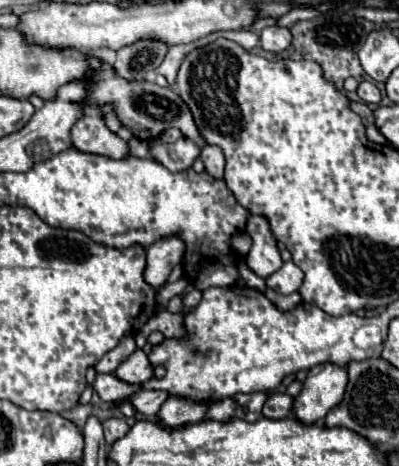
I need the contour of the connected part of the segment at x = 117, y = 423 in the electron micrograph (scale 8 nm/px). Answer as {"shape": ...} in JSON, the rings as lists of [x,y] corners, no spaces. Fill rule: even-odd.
{"shape":[[[108,418],[104,422],[104,438],[108,442],[108,446],[112,446],[116,440],[124,438],[124,434],[130,430],[130,426],[126,424],[126,420],[122,418]]]}

